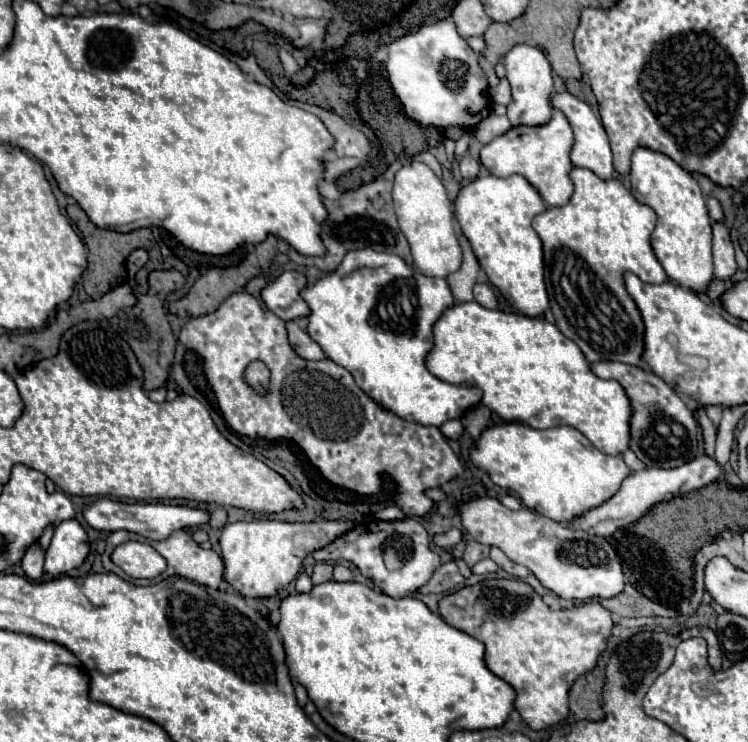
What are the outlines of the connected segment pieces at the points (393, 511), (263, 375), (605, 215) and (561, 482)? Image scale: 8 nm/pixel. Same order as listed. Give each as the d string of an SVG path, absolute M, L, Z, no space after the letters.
M385 507L383 511L375 513L375 517L381 521L401 521L405 517L405 513L399 507Z
M253 361L249 367L247 367L247 373L245 373L245 379L251 387L255 387L257 391L263 391L267 389L269 385L269 369L261 363L261 361Z
M575 167L575 169L571 171L571 179L573 179L573 183L575 183L575 193L573 193L571 201L569 201L567 205L563 205L563 207L549 207L549 209L545 209L541 215L537 215L537 217L533 219L533 229L537 231L537 235L539 235L541 241L543 241L543 251L545 251L545 283L547 283L547 293L549 293L549 301L551 301L551 311L553 311L553 315L555 315L555 325L557 325L557 329L559 329L567 339L571 339L571 341L575 341L575 343L579 345L579 349L585 353L587 361L591 361L591 363L597 363L597 361L619 361L619 363L627 363L627 365L635 365L635 367L645 369L645 365L643 365L643 361L641 361L641 355L643 355L643 349L645 349L645 345L643 345L643 331L645 331L645 327L643 327L643 319L641 319L641 313L639 313L635 301L629 297L629 293L627 293L627 289L625 289L625 279L623 279L623 275L625 275L627 271L631 271L631 273L635 273L641 281L647 281L647 283L665 283L665 281L669 279L667 273L665 273L665 269L661 267L659 259L655 257L653 247L651 247L651 233L653 233L653 229L655 229L657 215L655 215L655 211L653 211L651 207L637 203L635 197L631 195L631 191L625 189L625 185L623 185L621 181L617 181L617 179L603 181L603 179L599 179L593 171L581 169L581 167Z
M523 423L489 427L475 441L471 461L485 469L495 485L515 491L529 509L559 523L571 523L609 501L631 473L621 457L601 453L583 433L569 425L543 431Z

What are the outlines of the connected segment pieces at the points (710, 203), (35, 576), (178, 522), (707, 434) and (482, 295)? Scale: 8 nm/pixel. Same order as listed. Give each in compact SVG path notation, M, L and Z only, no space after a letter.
M709 197L707 199L707 207L709 207L709 215L711 215L713 223L725 223L725 217L723 217L723 211L721 211L721 205L719 205L717 199Z
M31 545L21 561L21 567L25 571L25 577L31 581L39 581L43 577L43 559L45 551L39 545Z
M97 499L83 511L83 519L87 521L89 527L97 531L133 531L139 533L147 539L161 541L167 539L173 531L185 529L185 527L199 527L209 521L209 515L201 509L191 509L191 507L175 507L175 505L165 505L165 503L121 503L121 501L111 501L111 499Z
M703 407L695 411L695 417L697 417L699 425L701 425L705 455L707 455L707 457L713 457L713 449L715 449L715 437L717 437L717 433L715 433L715 427L713 427L713 423L709 421L709 417L705 415L705 409L703 409Z
M477 283L475 289L475 301L487 309L497 309L497 297L493 293L493 289L487 283Z

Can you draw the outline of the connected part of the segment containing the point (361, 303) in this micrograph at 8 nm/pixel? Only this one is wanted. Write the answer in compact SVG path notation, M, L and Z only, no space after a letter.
M359 249L349 251L337 271L321 277L313 287L305 287L301 297L311 309L307 333L319 343L325 355L337 365L345 367L355 377L355 383L383 409L403 417L405 421L441 427L449 419L461 419L465 409L481 401L481 389L445 383L431 375L425 367L427 353L433 345L433 325L447 309L451 309L451 305L455 305L453 293L445 279L421 275L419 271L407 267L405 261L393 253Z

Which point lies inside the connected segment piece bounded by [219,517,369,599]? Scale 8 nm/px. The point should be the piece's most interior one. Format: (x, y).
(260, 558)

